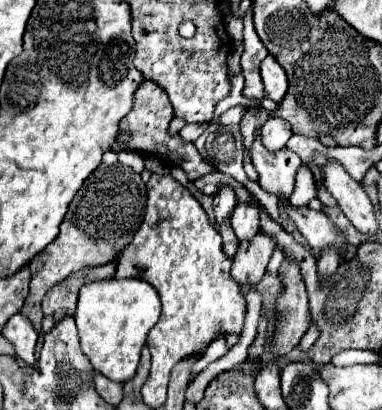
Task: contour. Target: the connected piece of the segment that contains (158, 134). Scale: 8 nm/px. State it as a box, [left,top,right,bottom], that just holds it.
[114,80,212,176]

